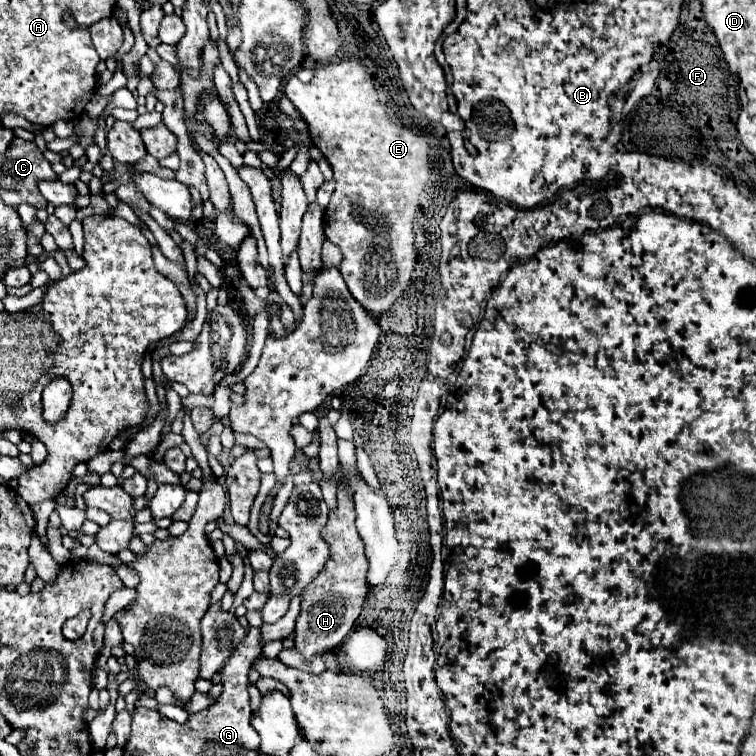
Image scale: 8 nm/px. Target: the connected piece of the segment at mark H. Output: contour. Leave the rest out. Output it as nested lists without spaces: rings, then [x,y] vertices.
[[[338,485],[338,507],[328,513],[328,521],[322,529],[322,539],[328,543],[330,557],[322,571],[314,577],[310,587],[302,591],[302,605],[300,615],[296,619],[296,649],[306,657],[312,659],[314,655],[322,655],[334,649],[354,627],[366,593],[366,555],[362,537],[354,525],[354,501],[346,485]]]

